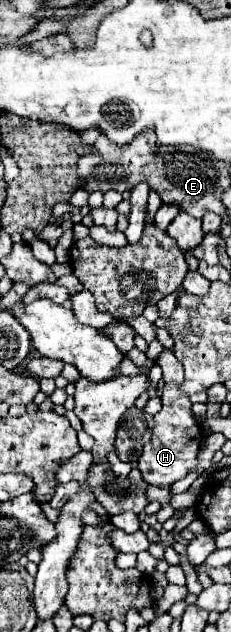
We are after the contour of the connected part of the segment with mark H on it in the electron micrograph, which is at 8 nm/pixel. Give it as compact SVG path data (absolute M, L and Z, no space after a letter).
M163 350L161 356L157 358L157 364L163 370L163 408L153 416L155 426L153 426L153 436L151 440L143 446L143 454L139 458L139 470L143 474L143 480L151 486L171 486L177 480L185 478L187 474L195 472L199 466L197 454L203 442L201 426L197 418L191 412L191 400L185 392L181 392L181 378L183 378L183 366L175 358L171 350Z

